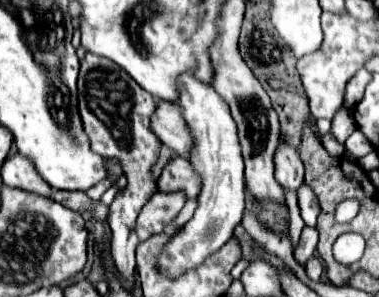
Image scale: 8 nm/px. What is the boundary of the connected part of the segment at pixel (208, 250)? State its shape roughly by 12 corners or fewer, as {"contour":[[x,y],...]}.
{"contour":[[191,73],[179,105],[203,179],[199,209],[159,259],[177,277],[243,219],[245,177],[227,103]]}

